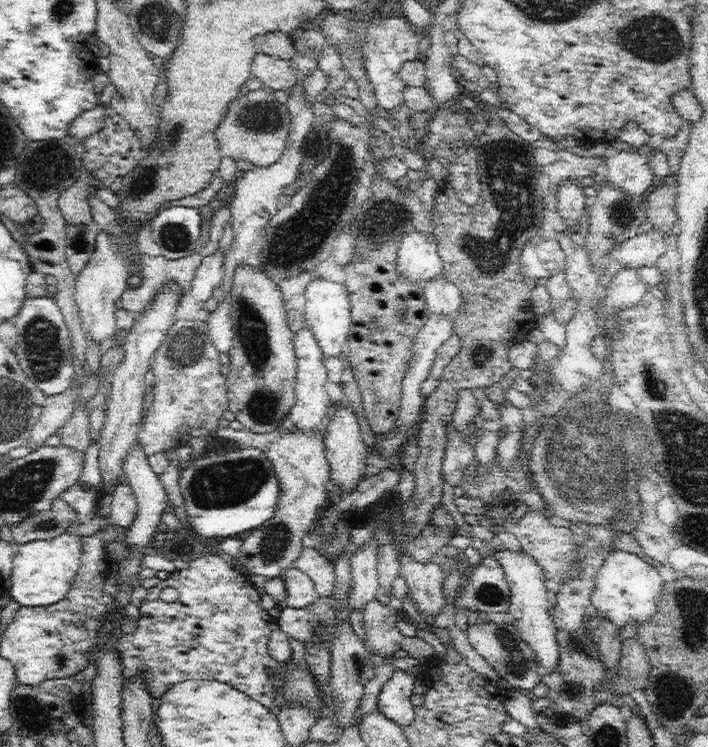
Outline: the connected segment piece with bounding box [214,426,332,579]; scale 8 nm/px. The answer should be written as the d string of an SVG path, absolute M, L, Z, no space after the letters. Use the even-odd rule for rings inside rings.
M280 426L264 434L232 427L218 428L214 434L221 440L234 442L240 449L252 447L264 451L278 475L281 494L279 506L270 520L242 536L239 564L250 574L260 574L266 579L282 577L300 556L303 538L316 524L318 510L332 496L325 486L331 480L331 472L325 457L324 432L317 430L306 435L296 426L290 431Z

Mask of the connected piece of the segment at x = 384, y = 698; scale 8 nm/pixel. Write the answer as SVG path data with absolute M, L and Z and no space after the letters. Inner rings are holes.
M398 669L382 686L377 710L401 728L406 728L414 722L415 707L410 697L413 695L414 682L419 678L419 671L408 673L408 671Z

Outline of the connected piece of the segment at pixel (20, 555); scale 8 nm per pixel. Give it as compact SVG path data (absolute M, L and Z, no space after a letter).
M62 533L56 538L16 545L11 576L13 600L27 607L60 602L72 588L74 577L79 571L82 538L78 533Z

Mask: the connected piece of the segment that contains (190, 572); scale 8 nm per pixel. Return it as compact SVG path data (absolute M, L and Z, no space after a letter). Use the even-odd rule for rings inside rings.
M204 553L188 563L186 569L170 573L166 579L148 589L146 598L139 603L137 629L132 633L120 634L116 651L120 653L124 665L124 684L128 679L140 675L150 695L160 699L179 682L220 681L240 690L265 708L272 708L276 704L277 694L273 674L280 672L280 662L270 656L267 644L272 632L270 624L276 620L275 612L262 609L261 595L256 585L244 573L234 570L220 555ZM166 586L178 590L175 602L158 598L160 589Z

